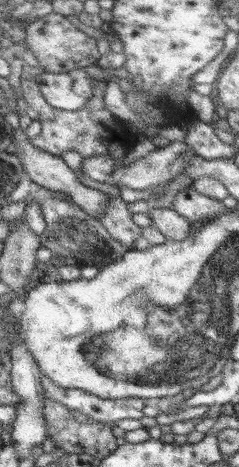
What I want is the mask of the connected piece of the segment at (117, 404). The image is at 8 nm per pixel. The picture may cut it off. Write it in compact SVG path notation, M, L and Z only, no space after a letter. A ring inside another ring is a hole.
M43 376L40 379L44 397L62 403L66 409L84 413L84 415L94 419L94 422L110 425L112 421L118 419L140 419L144 400L134 397L126 399L100 399L80 389L66 389L51 383L50 379Z

